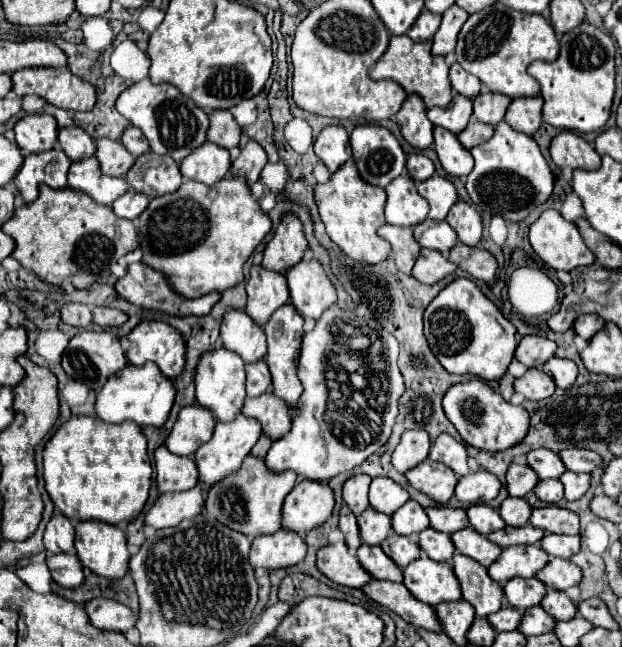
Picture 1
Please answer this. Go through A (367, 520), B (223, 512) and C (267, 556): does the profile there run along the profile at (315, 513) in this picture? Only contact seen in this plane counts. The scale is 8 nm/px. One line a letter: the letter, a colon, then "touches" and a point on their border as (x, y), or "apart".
A: apart
B: touches (283, 502)
C: touches (291, 532)

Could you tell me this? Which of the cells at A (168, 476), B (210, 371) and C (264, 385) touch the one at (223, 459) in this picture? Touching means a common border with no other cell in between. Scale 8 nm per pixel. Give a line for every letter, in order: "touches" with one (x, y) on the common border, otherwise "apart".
A: touches (196, 468)
B: touches (229, 421)
C: apart

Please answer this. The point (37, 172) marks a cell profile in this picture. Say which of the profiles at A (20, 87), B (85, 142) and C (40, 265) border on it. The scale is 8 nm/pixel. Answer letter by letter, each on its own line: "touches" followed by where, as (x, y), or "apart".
A: apart
B: touches (64, 153)
C: touches (49, 187)

